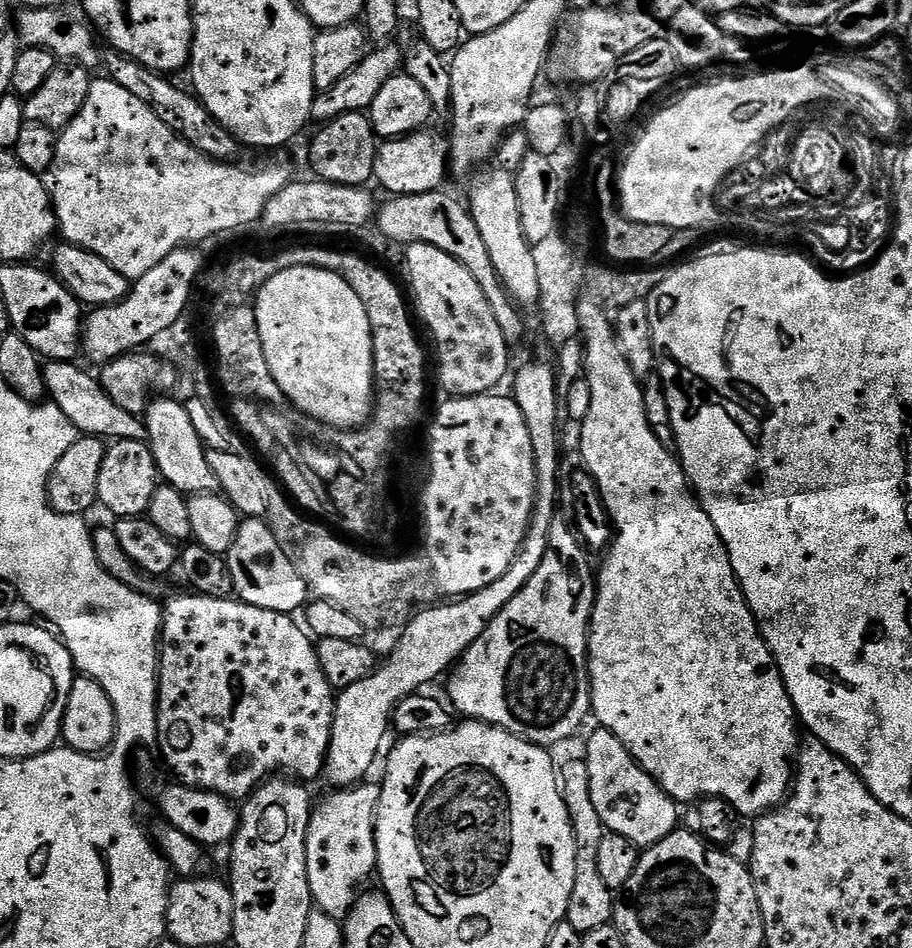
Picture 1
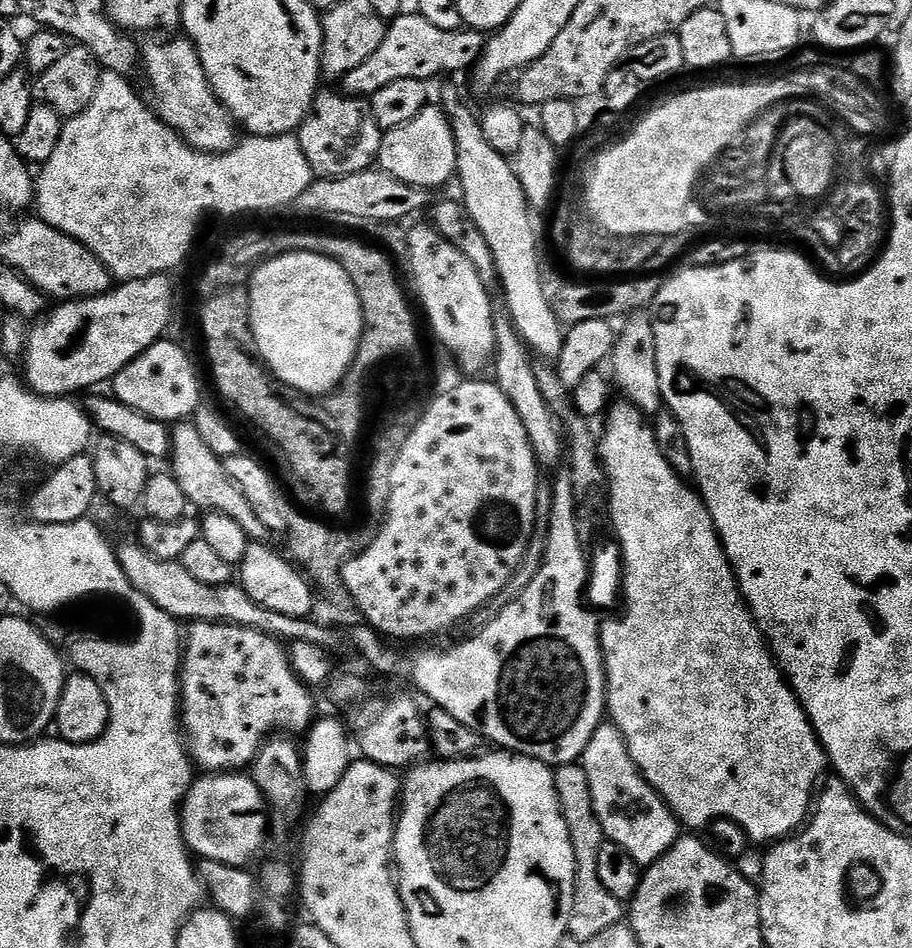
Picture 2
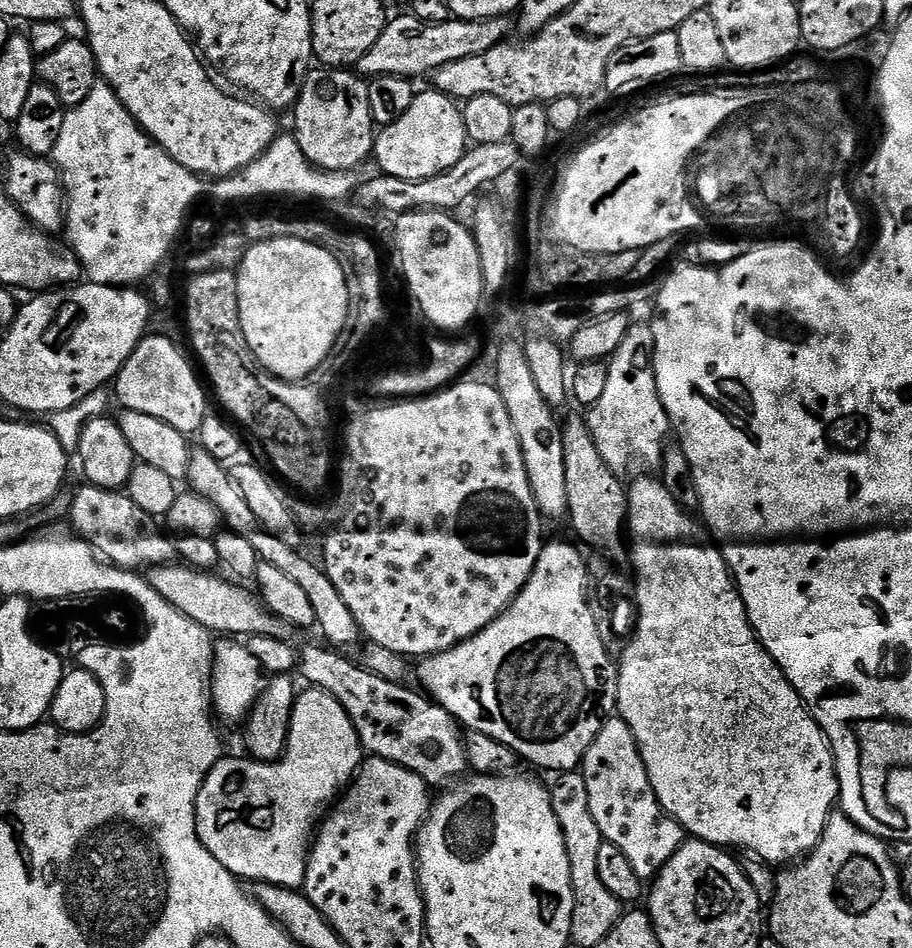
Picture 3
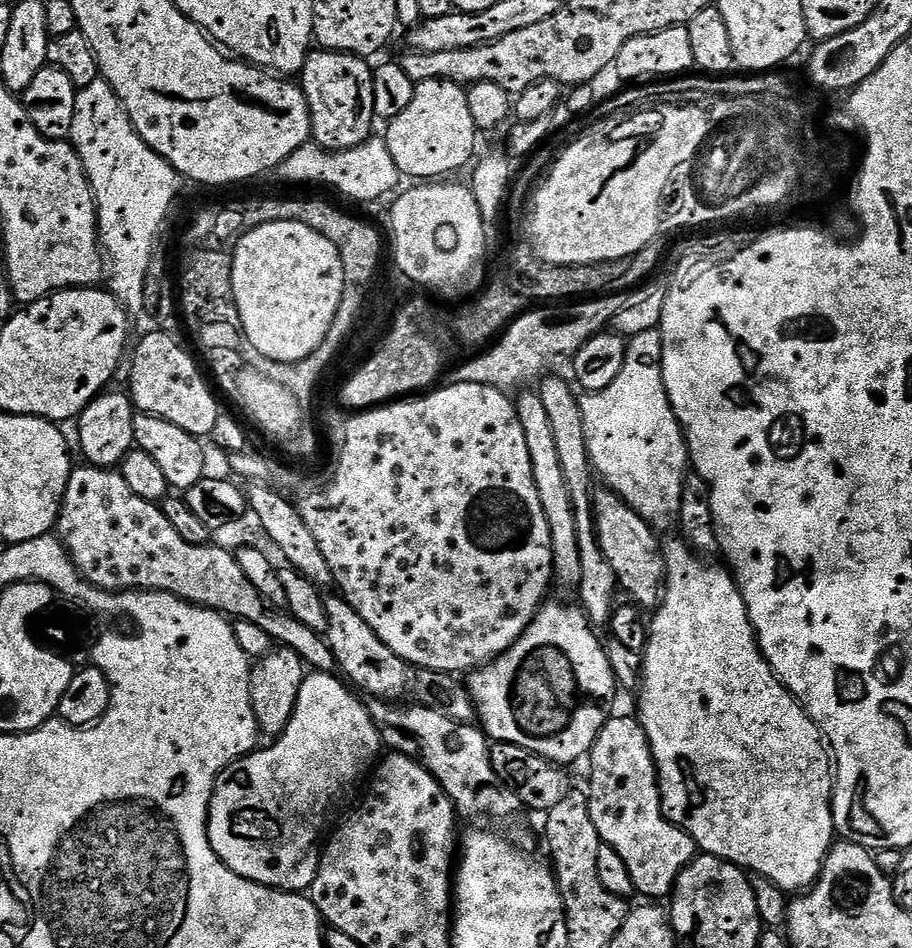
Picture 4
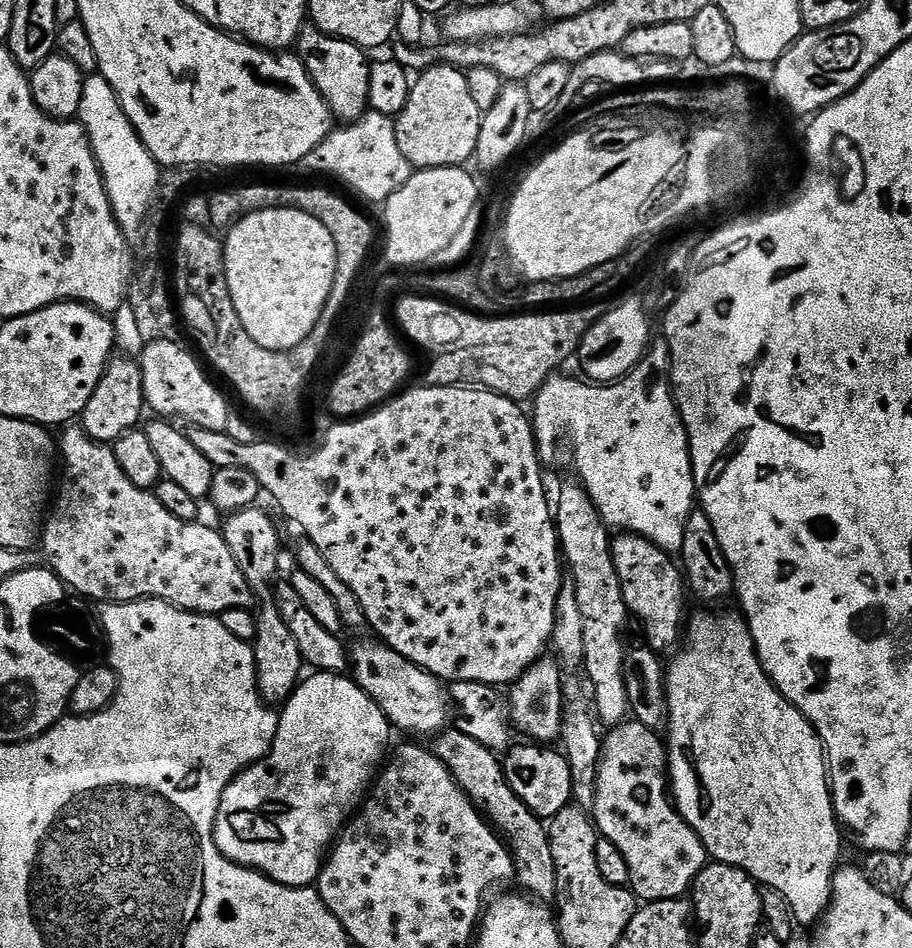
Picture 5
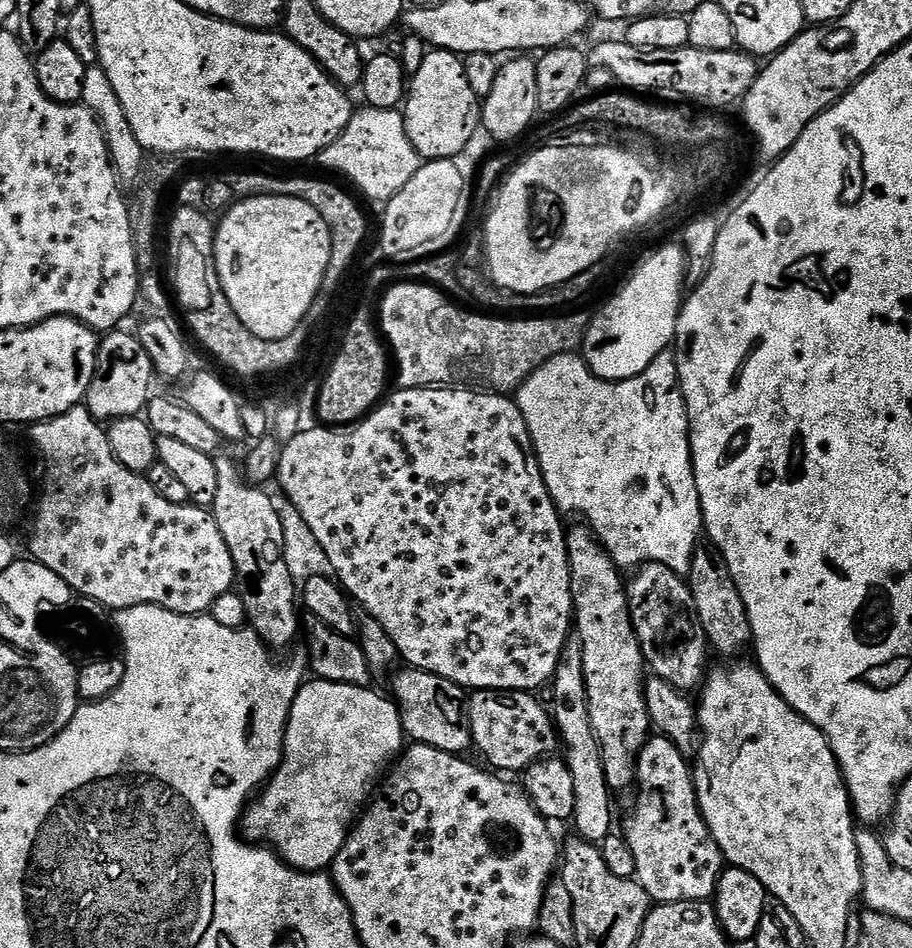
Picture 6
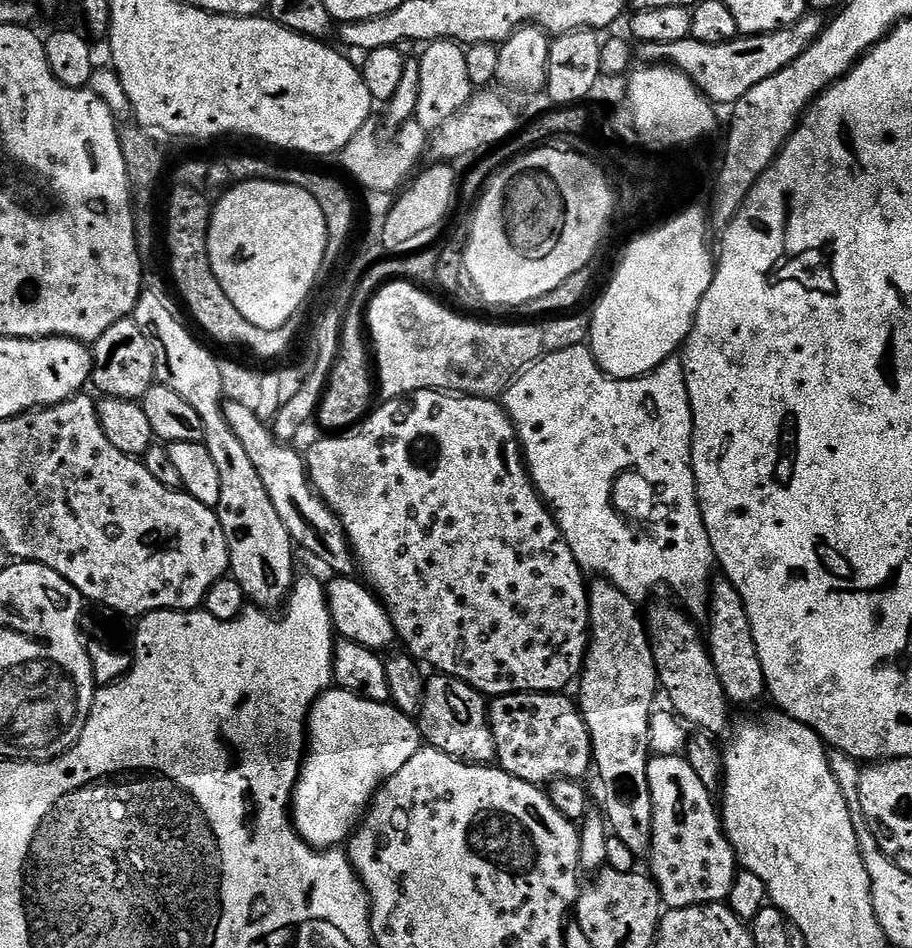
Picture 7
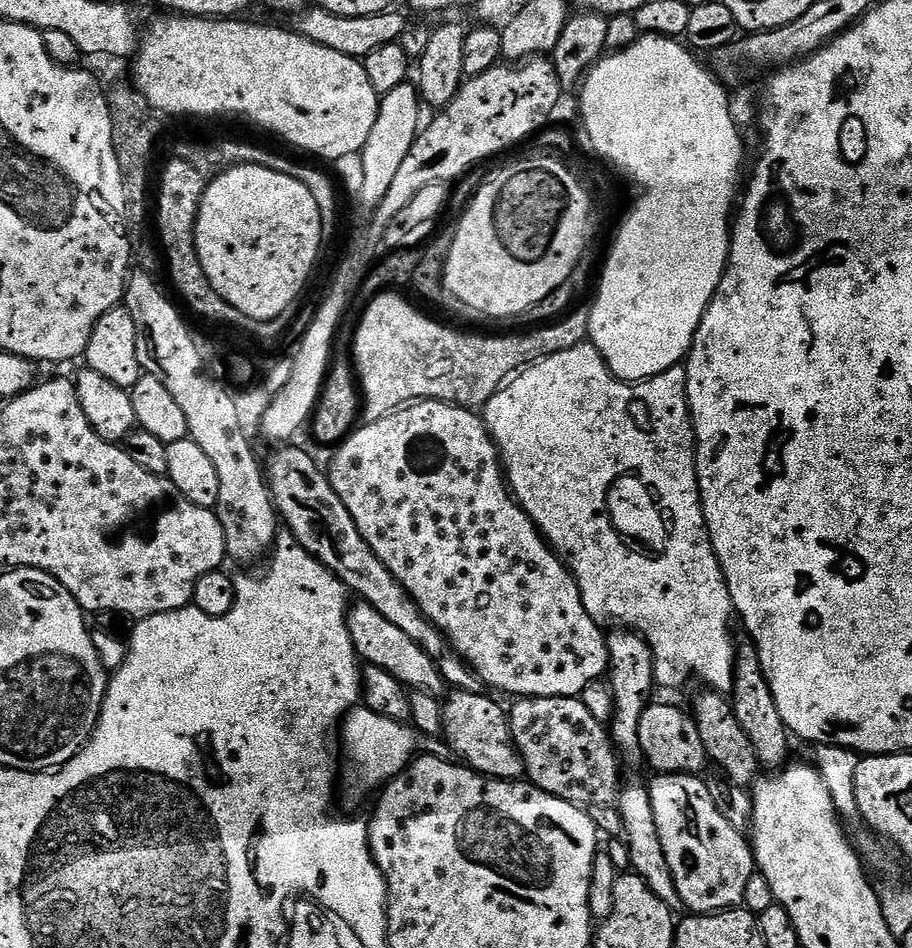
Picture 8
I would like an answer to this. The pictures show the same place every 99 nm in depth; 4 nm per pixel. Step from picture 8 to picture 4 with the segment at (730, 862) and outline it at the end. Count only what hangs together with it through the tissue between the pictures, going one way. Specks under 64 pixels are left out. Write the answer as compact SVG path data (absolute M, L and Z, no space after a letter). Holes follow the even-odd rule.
M619 714L613 715L608 719L602 726L598 738L592 743L592 751L586 760L586 765L587 764L588 785L586 785L586 791L588 793L588 805L590 806L590 818L594 818L601 841L610 845L614 850L618 850L618 855L622 857L622 862L626 862L626 870L630 870L630 878L634 882L636 892L639 893L639 895L644 895L644 898L656 898L652 896L667 897L669 893L671 893L673 885L676 884L678 874L694 859L698 849L696 843L694 843L677 824L670 823L662 814L662 806L660 805L660 779L656 776L656 763L652 757L650 742L646 738L646 730L642 730L639 719L637 719L635 715L619 716Z

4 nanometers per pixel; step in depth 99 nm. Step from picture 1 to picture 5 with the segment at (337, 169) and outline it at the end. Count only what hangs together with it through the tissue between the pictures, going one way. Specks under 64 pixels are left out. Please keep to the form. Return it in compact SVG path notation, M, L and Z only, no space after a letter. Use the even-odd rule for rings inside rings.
M308 22L300 29L296 37L295 51L303 60L314 86L328 103L328 109L341 125L347 126L361 120L370 105L370 70L372 64L368 60L369 53L357 44L327 36L318 30L315 24Z

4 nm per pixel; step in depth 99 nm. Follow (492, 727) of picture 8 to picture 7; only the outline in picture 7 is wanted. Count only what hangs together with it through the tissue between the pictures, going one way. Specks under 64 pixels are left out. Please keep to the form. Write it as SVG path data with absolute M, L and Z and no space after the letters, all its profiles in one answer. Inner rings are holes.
M432 674L424 685L424 704L418 723L423 743L464 764L491 765L496 758L494 734L488 721L489 701L457 676Z

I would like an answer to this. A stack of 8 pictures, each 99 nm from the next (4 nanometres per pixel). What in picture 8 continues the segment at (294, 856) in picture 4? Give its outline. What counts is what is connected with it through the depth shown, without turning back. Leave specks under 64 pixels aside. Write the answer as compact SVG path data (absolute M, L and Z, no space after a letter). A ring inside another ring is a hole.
M366 706L353 708L344 717L339 732L344 743L345 764L344 768L342 764L342 772L348 775L348 784L356 792L368 792L371 788L379 789L387 784L412 763L418 752L415 728L403 720L386 718Z

